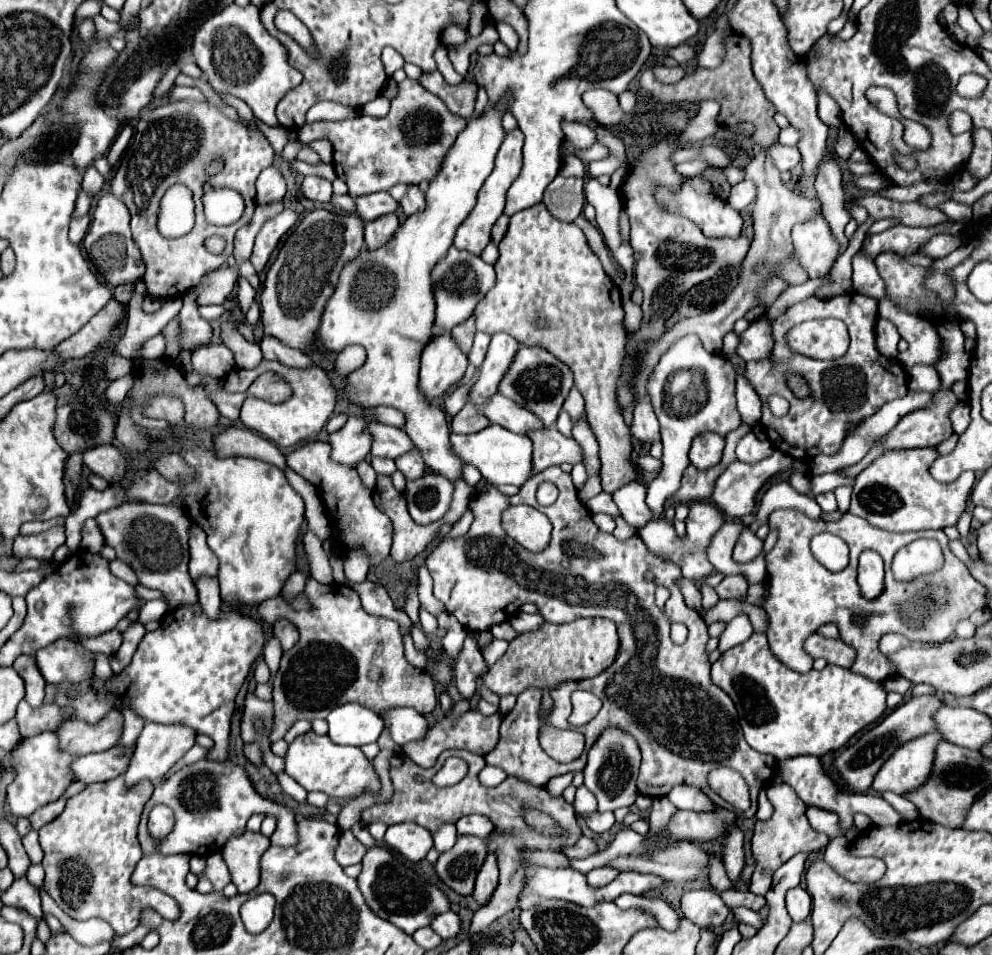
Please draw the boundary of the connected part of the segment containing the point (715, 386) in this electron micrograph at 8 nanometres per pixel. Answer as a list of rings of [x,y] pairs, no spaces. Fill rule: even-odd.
[[[685,335],[661,355],[647,381],[647,395],[653,411],[661,423],[663,441],[663,467],[661,473],[649,483],[647,505],[655,517],[663,513],[663,503],[679,487],[685,467],[689,465],[687,453],[691,441],[701,433],[717,433],[725,437],[741,425],[741,415],[735,405],[735,369],[721,353],[707,353],[699,337]]]

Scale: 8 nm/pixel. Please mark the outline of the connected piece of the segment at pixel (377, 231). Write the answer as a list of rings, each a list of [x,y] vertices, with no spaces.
[[[393,213],[367,223],[365,225],[367,249],[379,249],[379,247],[387,245],[391,241],[393,233],[397,231],[397,227],[399,227],[399,221],[397,221],[397,215],[393,215]]]

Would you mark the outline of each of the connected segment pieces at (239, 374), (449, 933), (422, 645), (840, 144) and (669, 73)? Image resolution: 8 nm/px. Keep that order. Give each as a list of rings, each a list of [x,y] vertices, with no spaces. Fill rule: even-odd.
[[[263,359],[261,365],[254,369],[233,369],[231,373],[227,373],[225,389],[227,389],[227,391],[241,391],[241,393],[245,393],[245,391],[249,389],[249,385],[251,385],[259,375],[263,375],[263,373],[267,373],[267,371],[279,375],[285,383],[289,383],[289,387],[291,387],[291,397],[289,397],[287,401],[283,401],[281,405],[265,402],[263,399],[255,399],[255,397],[247,397],[247,399],[243,401],[243,407],[241,407],[241,423],[243,423],[247,429],[257,431],[259,435],[270,439],[271,442],[279,445],[279,447],[293,447],[293,445],[303,443],[305,439],[315,439],[317,433],[325,427],[329,415],[331,415],[333,409],[335,409],[335,397],[337,397],[337,393],[335,393],[335,387],[331,385],[327,373],[325,373],[321,367],[297,371],[297,369],[289,369],[289,367],[281,365],[281,363]]]
[[[453,911],[441,913],[441,915],[437,915],[437,917],[433,919],[431,927],[433,927],[433,931],[435,931],[437,935],[441,935],[443,939],[451,939],[451,937],[459,935],[459,931],[461,931],[461,917],[459,917],[457,913],[453,913]]]
[[[417,625],[413,627],[413,631],[411,631],[411,633],[413,633],[411,637],[413,637],[413,643],[415,643],[417,651],[419,651],[419,653],[427,653],[427,647],[429,647],[429,643],[427,643],[427,637],[425,637],[425,633],[423,633],[423,631],[421,631]]]
[[[847,133],[843,139],[839,139],[839,141],[835,143],[835,153],[837,153],[837,157],[843,159],[843,161],[847,161],[847,159],[851,157],[853,149],[857,149],[857,141],[853,139],[851,133]]]
[[[655,65],[653,67],[653,75],[657,81],[661,83],[677,83],[685,77],[685,69],[683,67],[665,67],[665,65]]]

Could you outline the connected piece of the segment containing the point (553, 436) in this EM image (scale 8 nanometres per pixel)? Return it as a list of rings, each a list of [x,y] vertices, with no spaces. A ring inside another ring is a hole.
[[[557,427],[529,433],[533,441],[533,473],[539,473],[551,465],[583,463],[583,449],[573,437],[565,437]]]

